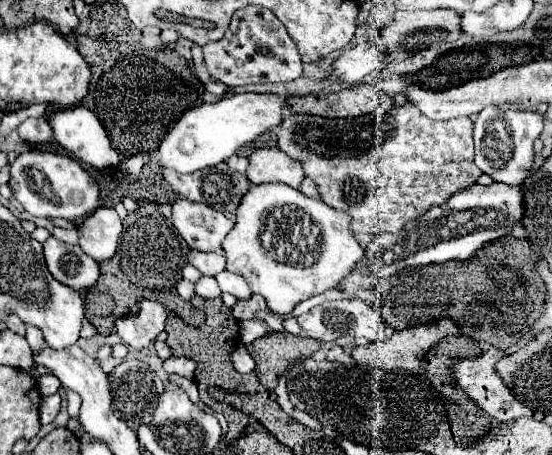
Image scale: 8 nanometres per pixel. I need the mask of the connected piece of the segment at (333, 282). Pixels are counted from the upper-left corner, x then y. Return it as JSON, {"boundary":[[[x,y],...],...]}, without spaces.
{"boundary":[[[283,183],[251,187],[237,209],[235,227],[223,241],[227,271],[243,275],[251,291],[261,295],[267,309],[287,315],[297,303],[339,287],[363,259],[363,249],[349,231],[351,217],[319,199],[309,199]]]}

